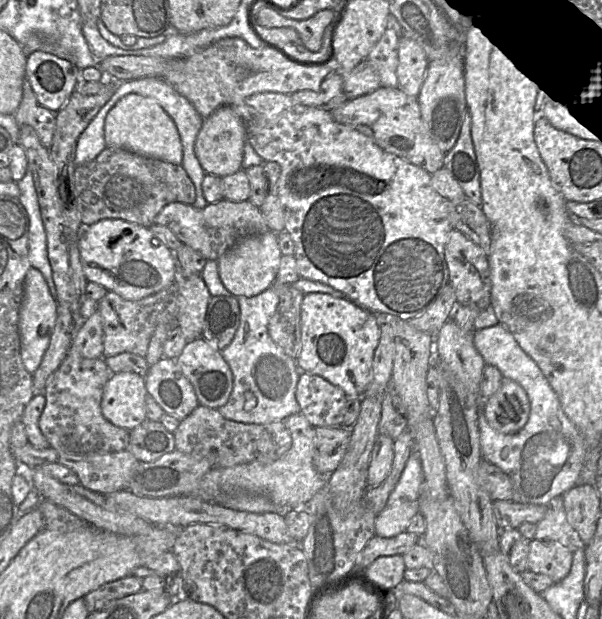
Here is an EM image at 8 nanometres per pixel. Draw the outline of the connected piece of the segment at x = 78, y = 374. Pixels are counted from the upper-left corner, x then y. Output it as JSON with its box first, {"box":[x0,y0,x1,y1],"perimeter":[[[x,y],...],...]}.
{"box":[39,350,129,454],"perimeter":[[[69,350],[44,389],[45,407],[39,428],[49,447],[66,454],[106,454],[123,451],[129,444],[129,431],[110,423],[101,412],[104,387],[111,372],[103,358],[88,359]]]}

